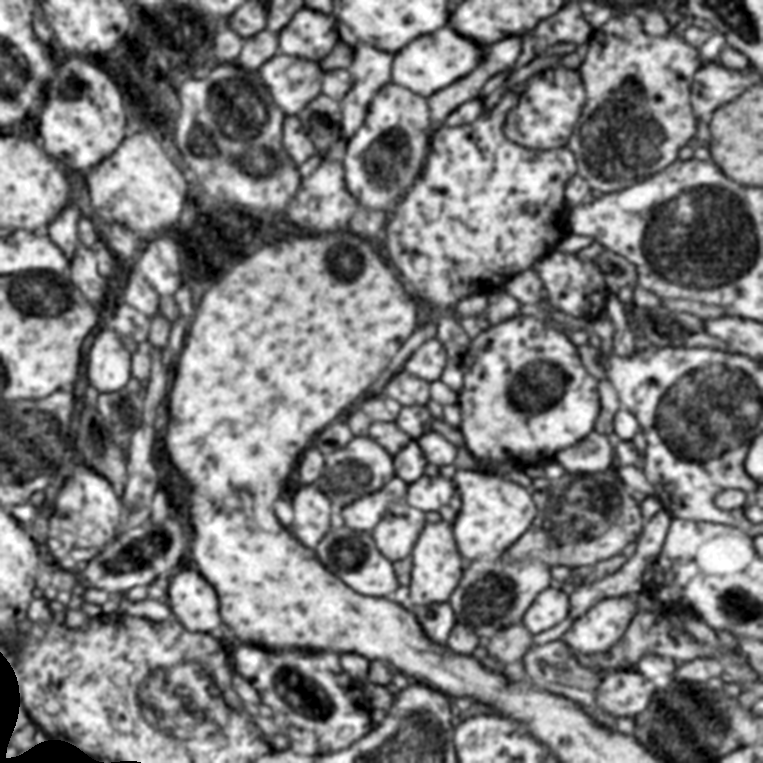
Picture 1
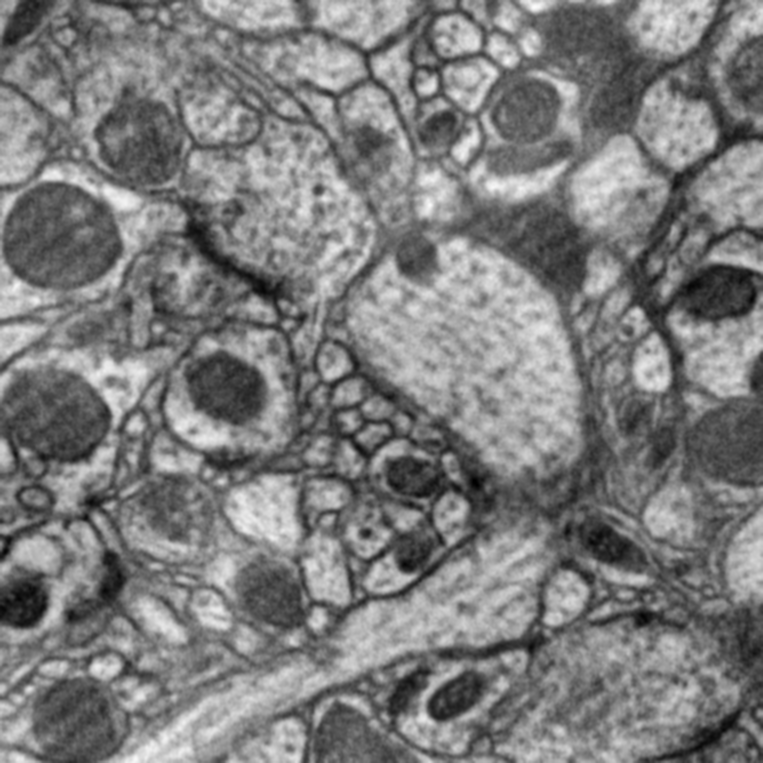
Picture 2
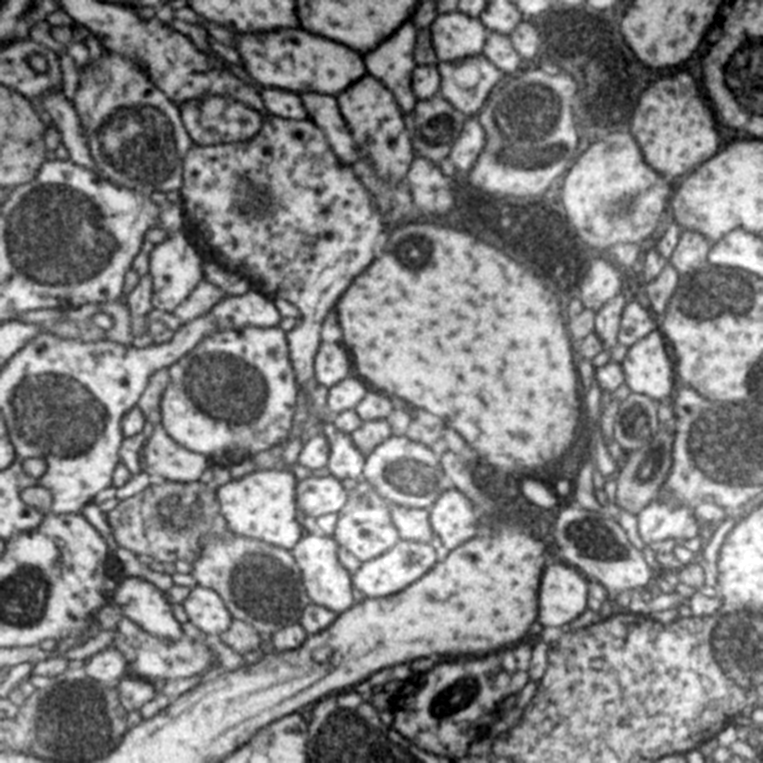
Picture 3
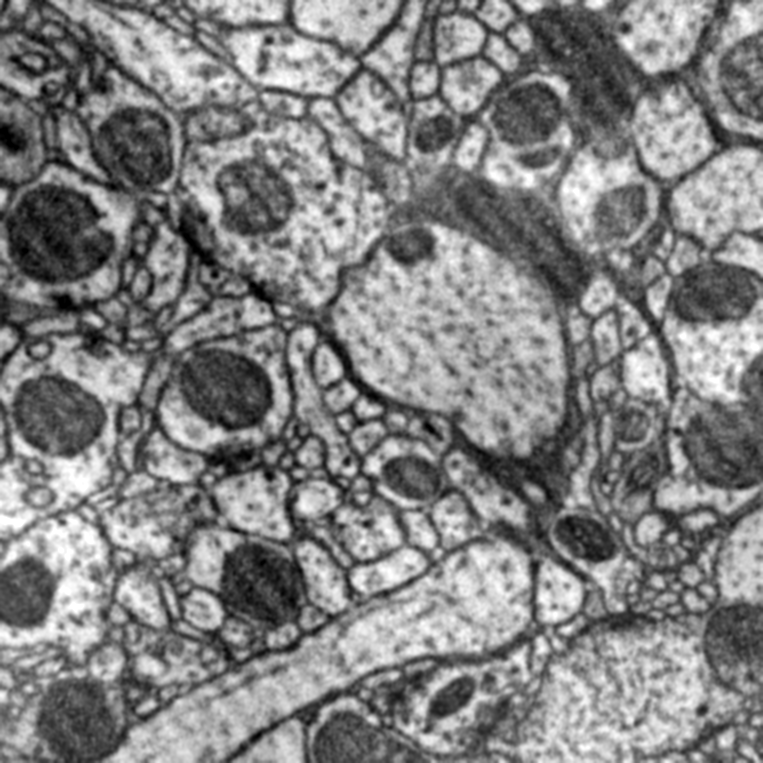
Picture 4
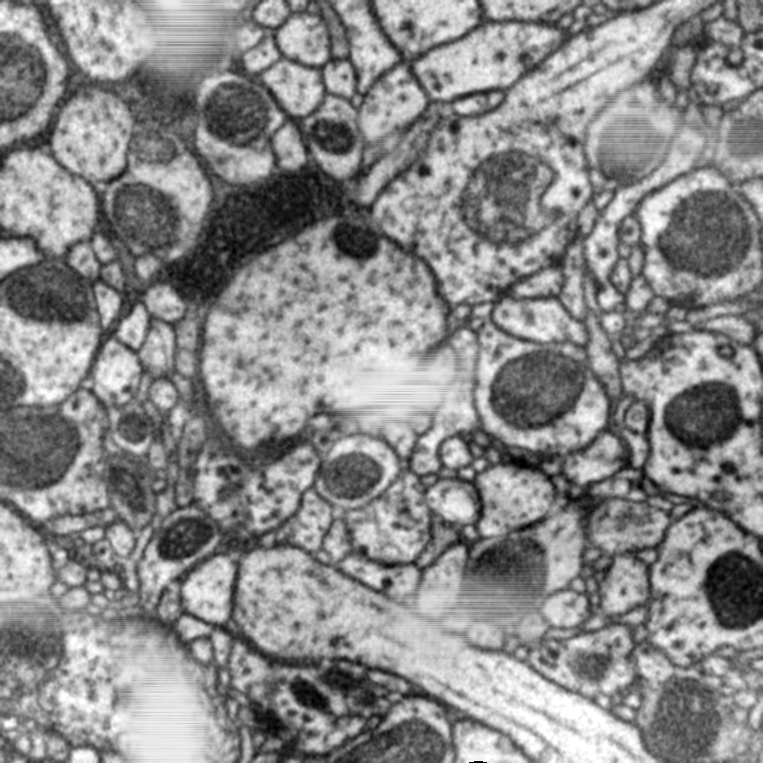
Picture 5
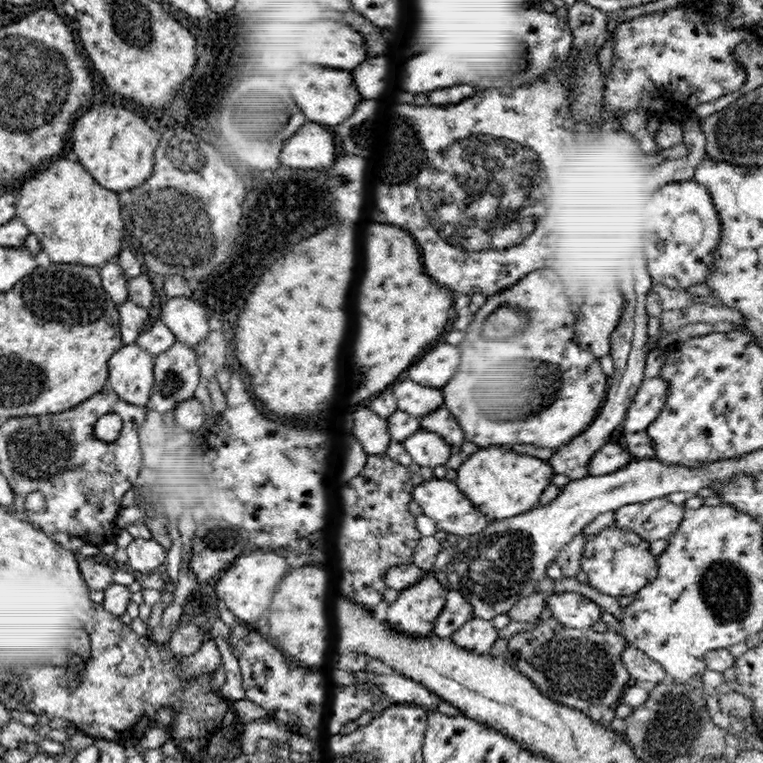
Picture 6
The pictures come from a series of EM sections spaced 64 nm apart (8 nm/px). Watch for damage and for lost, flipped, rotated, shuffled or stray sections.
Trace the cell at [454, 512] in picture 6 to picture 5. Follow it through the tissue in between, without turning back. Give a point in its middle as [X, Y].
[458, 502]

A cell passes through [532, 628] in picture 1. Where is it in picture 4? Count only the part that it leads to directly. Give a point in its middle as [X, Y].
[201, 609]

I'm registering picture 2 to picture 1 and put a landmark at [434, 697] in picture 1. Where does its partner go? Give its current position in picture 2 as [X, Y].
[328, 697]

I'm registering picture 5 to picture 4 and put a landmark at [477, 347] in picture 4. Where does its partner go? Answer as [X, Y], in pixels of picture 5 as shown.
[285, 347]

